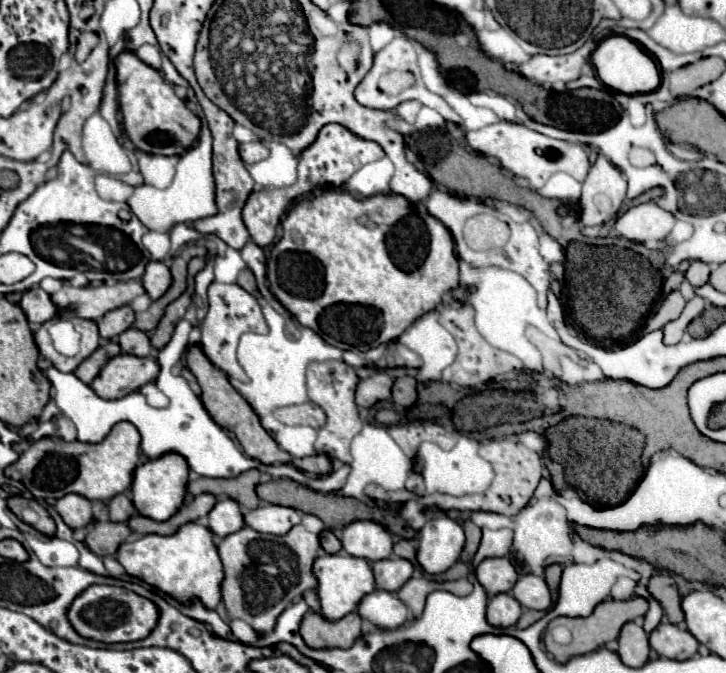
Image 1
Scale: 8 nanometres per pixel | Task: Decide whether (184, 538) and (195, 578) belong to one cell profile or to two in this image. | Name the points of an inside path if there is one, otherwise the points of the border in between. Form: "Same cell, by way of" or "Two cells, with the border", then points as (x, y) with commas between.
Same cell, by way of (187, 555)

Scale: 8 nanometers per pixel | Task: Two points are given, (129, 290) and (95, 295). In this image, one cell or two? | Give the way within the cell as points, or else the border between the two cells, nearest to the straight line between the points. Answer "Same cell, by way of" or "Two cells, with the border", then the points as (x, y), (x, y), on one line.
Same cell, by way of (112, 295)

